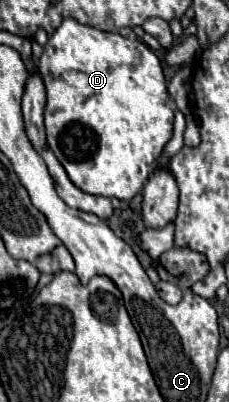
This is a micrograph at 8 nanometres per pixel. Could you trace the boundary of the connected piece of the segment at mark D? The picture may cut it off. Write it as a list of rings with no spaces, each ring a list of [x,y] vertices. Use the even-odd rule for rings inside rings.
[[[64,19],[64,23],[52,33],[48,43],[44,45],[44,53],[38,61],[38,71],[46,87],[46,109],[44,109],[44,125],[46,125],[46,139],[50,151],[56,155],[56,159],[62,163],[66,169],[70,181],[82,189],[84,193],[90,195],[100,195],[100,197],[116,197],[116,199],[132,199],[138,195],[138,191],[144,187],[148,175],[154,171],[154,163],[160,157],[164,145],[172,137],[172,123],[174,123],[174,109],[172,109],[172,97],[166,89],[166,79],[162,73],[160,59],[146,47],[142,41],[132,41],[128,37],[122,37],[120,33],[106,33],[100,29],[94,29],[90,25],[76,23],[76,19]]]

